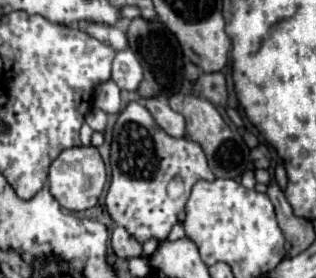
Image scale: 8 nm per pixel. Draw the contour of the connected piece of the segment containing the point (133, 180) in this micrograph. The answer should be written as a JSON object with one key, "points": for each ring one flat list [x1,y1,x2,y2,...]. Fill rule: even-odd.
{"points":[[128,103,128,107,118,115,114,125,114,141,110,153,112,181,106,193,106,209,116,225,122,225,138,243,148,239,166,239,170,229,180,221,184,205,190,197,190,191,196,181,214,181,202,147,190,137,174,139,166,135,150,111,142,103],[180,177,184,183,184,193,178,199,170,199,166,187,168,183]]}

